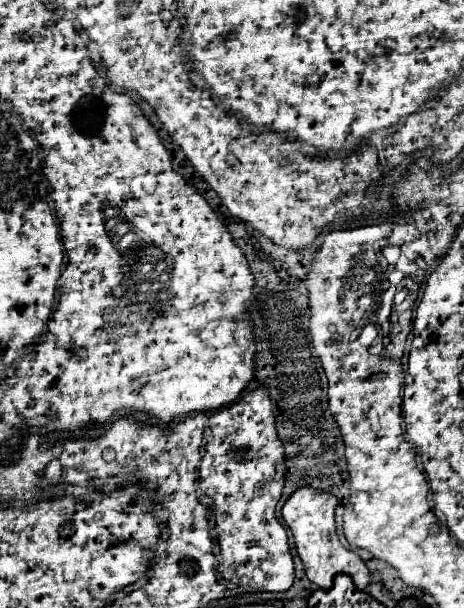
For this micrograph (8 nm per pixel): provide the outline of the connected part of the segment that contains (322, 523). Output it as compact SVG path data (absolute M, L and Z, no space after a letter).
M305 486L305 488L299 488L297 492L293 492L291 498L285 502L283 520L287 522L287 526L295 538L297 554L303 560L307 578L313 584L317 584L321 590L329 590L333 586L333 578L337 574L349 574L353 578L355 588L365 590L367 584L371 582L369 568L359 558L359 554L347 550L339 542L337 532L335 532L335 508L337 508L337 498L333 494Z

